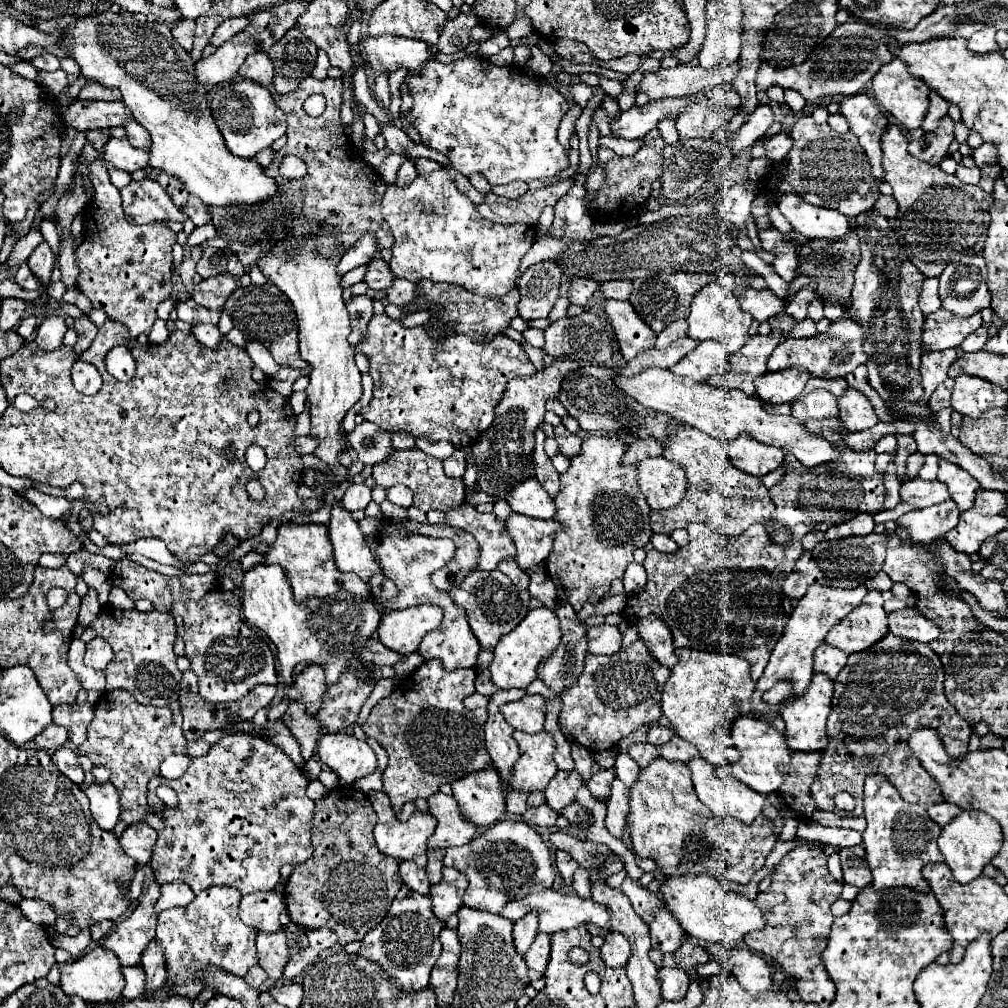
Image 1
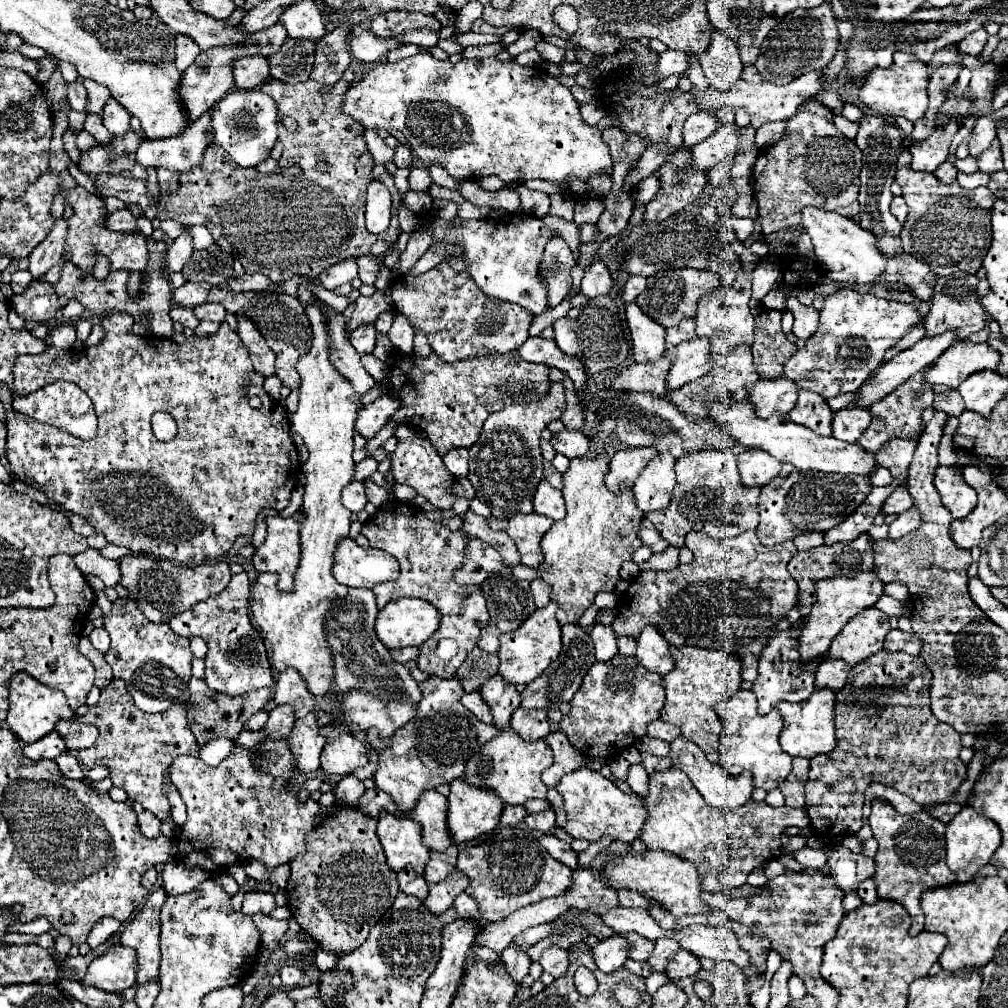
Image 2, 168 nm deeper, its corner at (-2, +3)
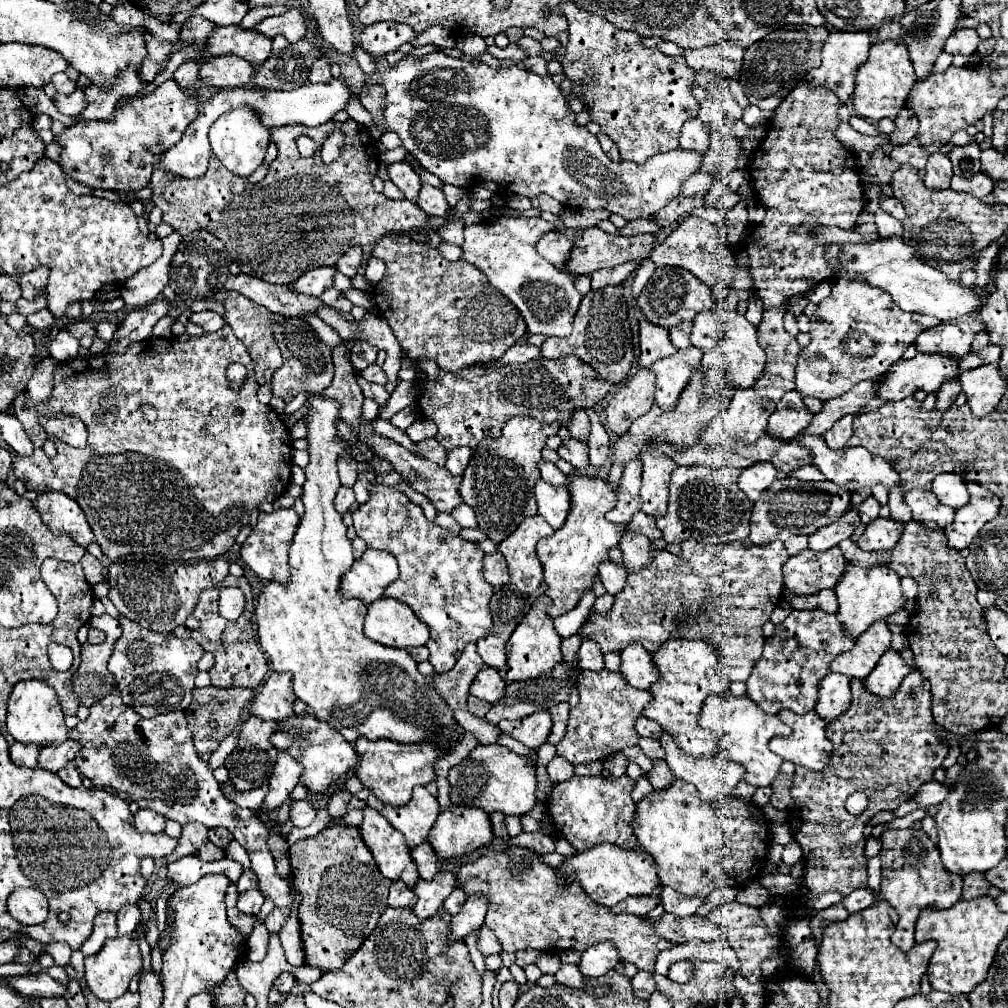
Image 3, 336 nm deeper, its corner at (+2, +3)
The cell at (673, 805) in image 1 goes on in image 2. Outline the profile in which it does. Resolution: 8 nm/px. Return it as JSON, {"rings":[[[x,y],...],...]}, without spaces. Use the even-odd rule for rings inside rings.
{"rings":[[[669,768],[663,772],[649,774],[649,792],[643,798],[643,806],[647,810],[647,820],[645,820],[645,826],[643,826],[639,838],[645,842],[645,846],[649,850],[663,850],[663,852],[671,852],[679,858],[693,860],[697,864],[697,870],[701,872],[705,892],[727,892],[731,888],[743,886],[747,882],[747,876],[759,864],[783,854],[781,852],[781,832],[785,828],[797,826],[803,830],[809,826],[809,818],[807,818],[805,810],[793,810],[789,806],[771,808],[765,802],[751,800],[749,804],[745,804],[733,812],[713,808],[713,806],[705,804],[705,800],[701,800],[701,794],[697,792],[697,788],[693,788],[691,780],[679,768]]]}

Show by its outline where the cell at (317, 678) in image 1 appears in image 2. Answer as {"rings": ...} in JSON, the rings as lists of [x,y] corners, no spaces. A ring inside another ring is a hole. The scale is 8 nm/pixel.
{"rings":[[[287,668],[285,672],[281,672],[279,680],[275,682],[273,700],[275,700],[275,704],[293,704],[297,718],[309,714],[315,706],[315,700],[311,696],[303,676],[299,676],[299,672],[295,668]]]}

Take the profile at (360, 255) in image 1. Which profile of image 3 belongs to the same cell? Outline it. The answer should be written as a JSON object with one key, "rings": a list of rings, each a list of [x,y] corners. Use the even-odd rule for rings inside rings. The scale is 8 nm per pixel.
{"rings":[[[313,268],[289,284],[289,288],[299,294],[321,296],[327,288],[333,286],[333,272],[335,268]]]}

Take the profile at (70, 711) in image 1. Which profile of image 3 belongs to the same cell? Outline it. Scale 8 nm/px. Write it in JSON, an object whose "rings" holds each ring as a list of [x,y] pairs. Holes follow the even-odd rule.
{"rings":[[[67,740],[65,744],[51,744],[49,748],[43,748],[39,752],[37,768],[49,770],[49,772],[59,772],[75,758],[75,754],[79,750],[81,750],[81,746],[75,740]]]}

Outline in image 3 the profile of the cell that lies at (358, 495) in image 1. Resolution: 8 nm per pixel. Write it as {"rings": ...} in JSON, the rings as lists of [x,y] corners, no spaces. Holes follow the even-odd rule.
{"rings":[[[341,486],[339,492],[337,492],[337,496],[335,496],[335,510],[341,512],[341,514],[345,514],[345,512],[351,508],[353,502],[355,502],[355,494],[353,494],[353,490]]]}

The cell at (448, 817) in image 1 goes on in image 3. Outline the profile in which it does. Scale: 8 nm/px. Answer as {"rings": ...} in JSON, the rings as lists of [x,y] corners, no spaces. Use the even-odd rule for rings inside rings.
{"rings":[[[425,786],[413,790],[413,798],[405,806],[385,804],[381,816],[399,832],[405,834],[407,846],[415,848],[421,840],[427,838],[431,826],[439,816],[439,802],[427,792]]]}

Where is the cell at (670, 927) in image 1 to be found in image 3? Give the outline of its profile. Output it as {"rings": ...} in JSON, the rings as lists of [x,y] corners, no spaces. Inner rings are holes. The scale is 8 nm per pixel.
{"rings":[[[637,972],[631,978],[631,986],[633,986],[633,992],[635,992],[635,996],[639,1000],[649,1000],[649,996],[655,992],[653,974],[649,974],[649,972]]]}

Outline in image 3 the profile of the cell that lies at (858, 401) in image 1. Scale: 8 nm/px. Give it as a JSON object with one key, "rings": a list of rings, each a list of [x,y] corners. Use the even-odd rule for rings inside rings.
{"rings":[[[843,416],[841,420],[837,420],[833,424],[833,428],[829,428],[829,432],[825,432],[825,436],[823,436],[825,444],[829,448],[835,448],[835,450],[843,448],[847,444],[847,440],[851,438],[851,434],[853,434],[851,424],[853,424],[853,416]]]}

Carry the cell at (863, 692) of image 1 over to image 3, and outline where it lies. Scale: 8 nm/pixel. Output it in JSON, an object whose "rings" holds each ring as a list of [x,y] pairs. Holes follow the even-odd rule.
{"rings":[[[911,670],[909,676],[905,676],[901,688],[897,690],[897,696],[891,696],[889,700],[877,700],[875,696],[869,696],[865,688],[861,688],[863,680],[851,680],[851,706],[841,720],[833,722],[825,736],[829,736],[833,744],[831,760],[827,768],[813,772],[807,768],[795,768],[793,786],[791,786],[791,798],[793,806],[787,812],[787,822],[791,826],[793,840],[803,850],[803,878],[807,882],[807,888],[811,892],[839,892],[843,898],[849,896],[857,888],[867,888],[867,856],[865,856],[865,824],[881,810],[895,810],[901,802],[911,800],[919,786],[929,782],[933,778],[933,772],[941,766],[943,758],[947,756],[949,748],[939,740],[939,732],[943,730],[939,724],[935,724],[931,716],[931,694],[929,694],[929,682],[921,676],[921,672]],[[863,792],[869,798],[869,808],[861,816],[851,816],[845,810],[845,800],[849,794]]]}

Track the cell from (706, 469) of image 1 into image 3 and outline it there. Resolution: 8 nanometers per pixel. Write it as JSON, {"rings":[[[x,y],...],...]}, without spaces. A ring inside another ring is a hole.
{"rings":[[[679,466],[671,474],[669,510],[657,520],[663,540],[667,544],[681,544],[683,540],[697,540],[705,544],[729,544],[749,536],[751,500],[737,486],[739,470],[733,468],[705,468]]]}

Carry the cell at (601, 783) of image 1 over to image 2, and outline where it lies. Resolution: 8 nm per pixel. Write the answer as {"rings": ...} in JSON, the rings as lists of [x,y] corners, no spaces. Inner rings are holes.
{"rings":[[[579,768],[575,772],[569,772],[561,778],[561,782],[557,784],[557,790],[563,794],[563,802],[567,810],[565,832],[571,834],[573,838],[585,838],[585,840],[597,842],[603,834],[609,834],[613,840],[633,842],[641,834],[641,828],[647,818],[641,798],[625,796],[601,772],[595,772],[589,768]]]}

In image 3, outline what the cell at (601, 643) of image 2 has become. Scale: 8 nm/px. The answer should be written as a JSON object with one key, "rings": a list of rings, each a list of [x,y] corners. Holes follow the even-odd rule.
{"rings":[[[583,640],[579,650],[579,668],[581,670],[593,670],[599,672],[603,668],[603,654],[593,640]]]}

